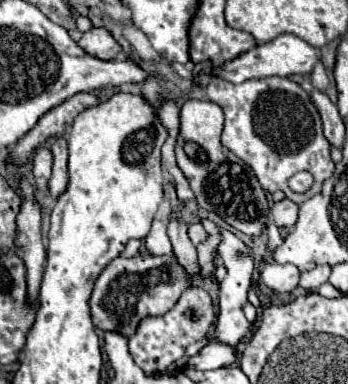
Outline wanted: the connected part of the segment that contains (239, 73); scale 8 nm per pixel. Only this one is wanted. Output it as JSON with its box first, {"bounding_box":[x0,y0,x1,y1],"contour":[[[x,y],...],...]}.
{"bounding_box":[215,35,319,83],"contour":[[[279,35],[277,39],[257,45],[251,51],[243,53],[241,57],[225,63],[221,69],[215,69],[215,73],[231,83],[243,83],[247,79],[259,79],[259,77],[269,77],[269,75],[279,75],[279,77],[289,77],[289,75],[311,75],[313,67],[319,63],[317,49],[303,39],[295,35]]]}

